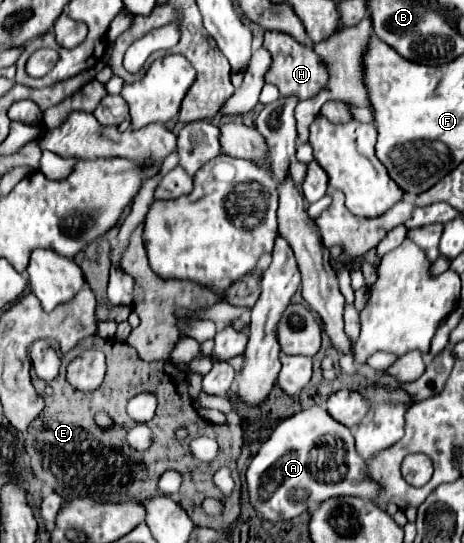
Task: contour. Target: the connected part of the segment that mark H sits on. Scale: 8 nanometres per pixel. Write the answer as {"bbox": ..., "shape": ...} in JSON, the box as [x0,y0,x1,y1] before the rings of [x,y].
{"bbox":[265,31,327,99],"shape":[[[267,31],[265,33],[265,47],[273,55],[273,63],[265,75],[265,81],[273,83],[283,97],[285,95],[299,95],[301,99],[309,99],[327,83],[327,69],[311,45],[301,45],[293,37],[289,37],[281,31]]]}

